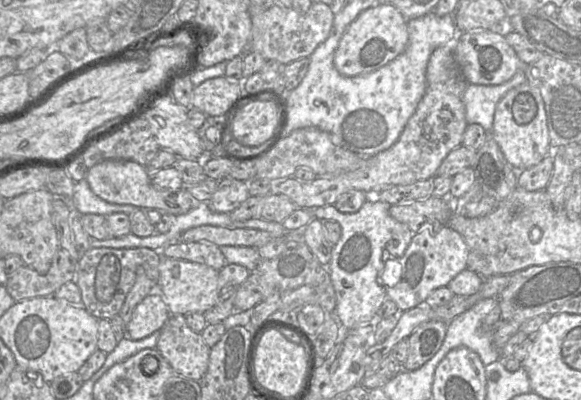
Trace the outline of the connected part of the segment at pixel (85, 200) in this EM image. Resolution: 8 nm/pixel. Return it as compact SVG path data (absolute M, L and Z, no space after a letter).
M86 178L75 182L73 203L75 210L80 215L98 214L107 216L118 212L131 214L132 212L140 209L132 205L112 204L102 200L92 192Z

